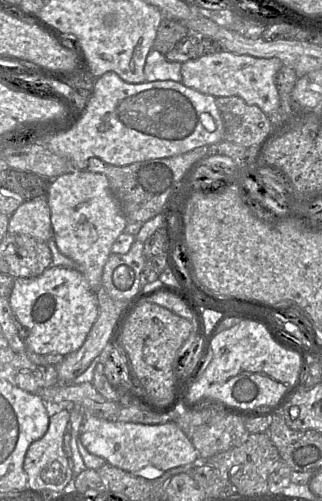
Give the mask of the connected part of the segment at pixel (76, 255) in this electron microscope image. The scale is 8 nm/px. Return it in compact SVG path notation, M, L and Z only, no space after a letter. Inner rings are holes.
M83 170L50 180L47 203L53 238L60 252L77 264L77 269L96 292L102 287L103 268L111 254L111 247L125 231L127 219L105 175Z

